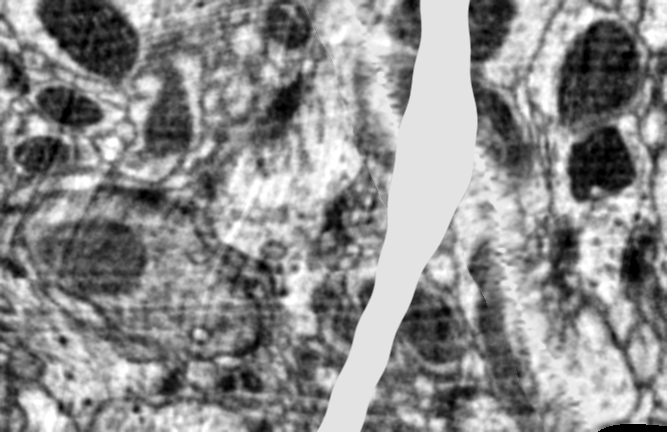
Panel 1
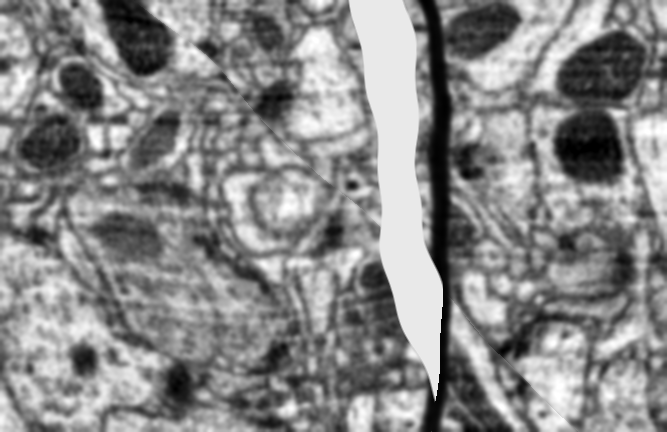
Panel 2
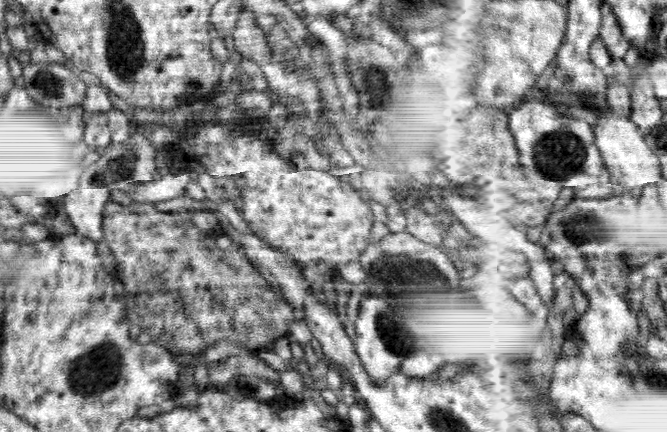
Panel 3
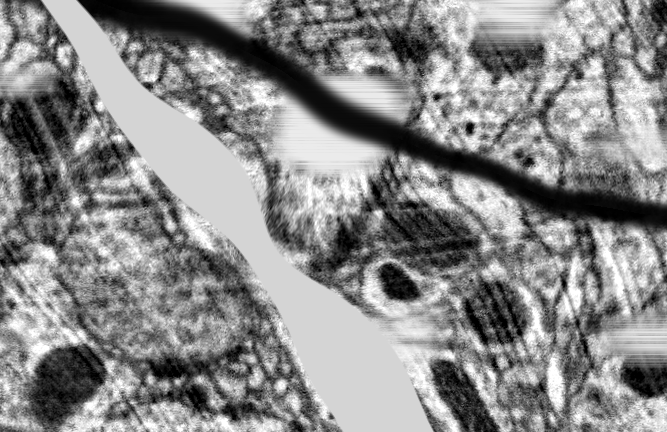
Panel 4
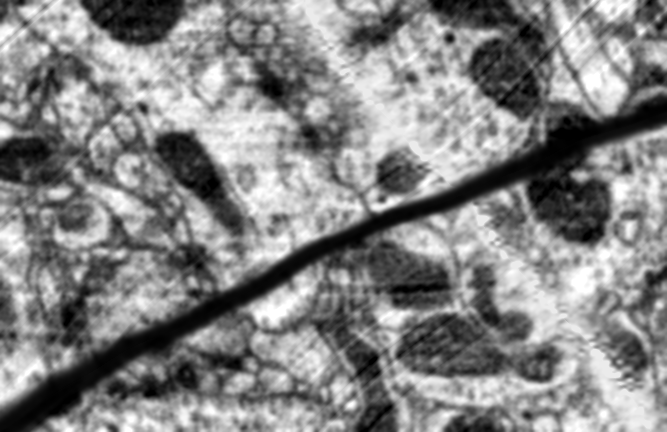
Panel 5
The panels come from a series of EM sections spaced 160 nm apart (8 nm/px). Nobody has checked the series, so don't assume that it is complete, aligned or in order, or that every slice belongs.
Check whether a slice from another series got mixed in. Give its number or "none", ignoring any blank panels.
none

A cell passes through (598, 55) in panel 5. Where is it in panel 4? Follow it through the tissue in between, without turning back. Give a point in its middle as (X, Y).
(638, 100)

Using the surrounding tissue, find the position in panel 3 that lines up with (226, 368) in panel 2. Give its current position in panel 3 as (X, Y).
(233, 346)

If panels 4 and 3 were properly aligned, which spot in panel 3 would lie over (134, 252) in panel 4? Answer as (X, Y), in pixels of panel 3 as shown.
(166, 251)

